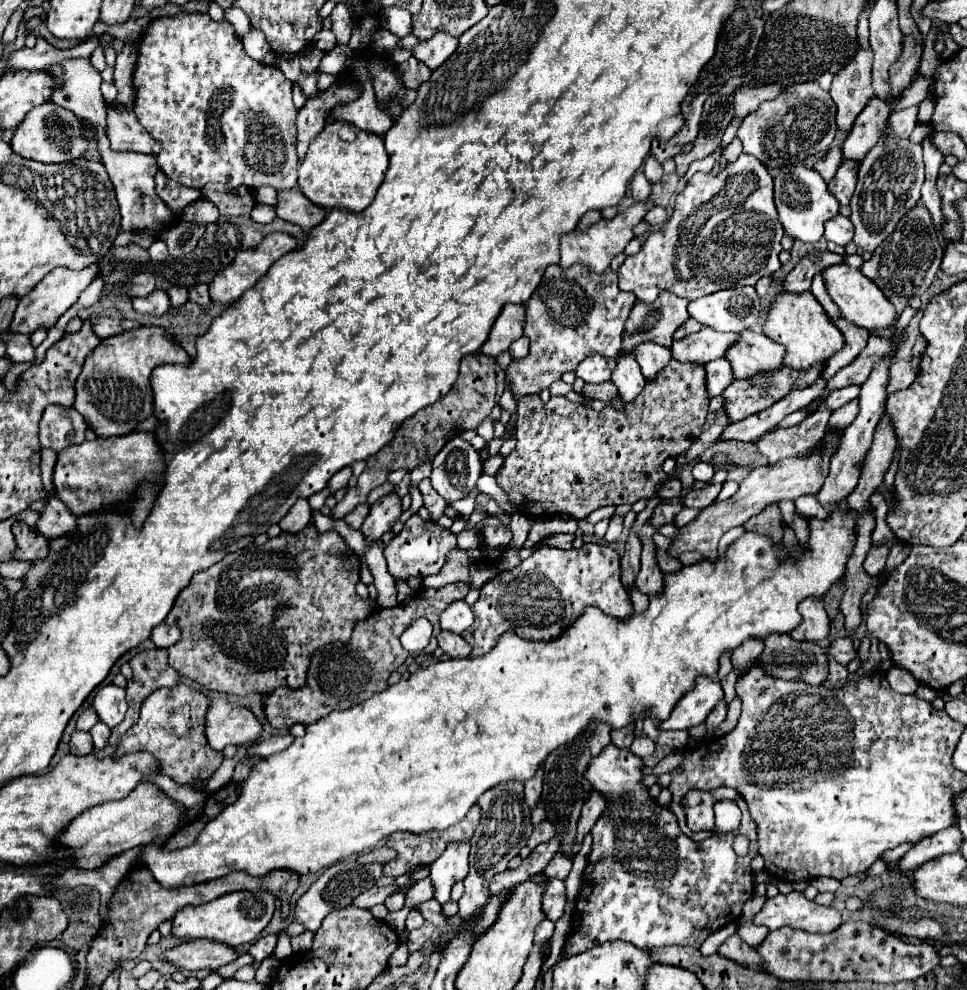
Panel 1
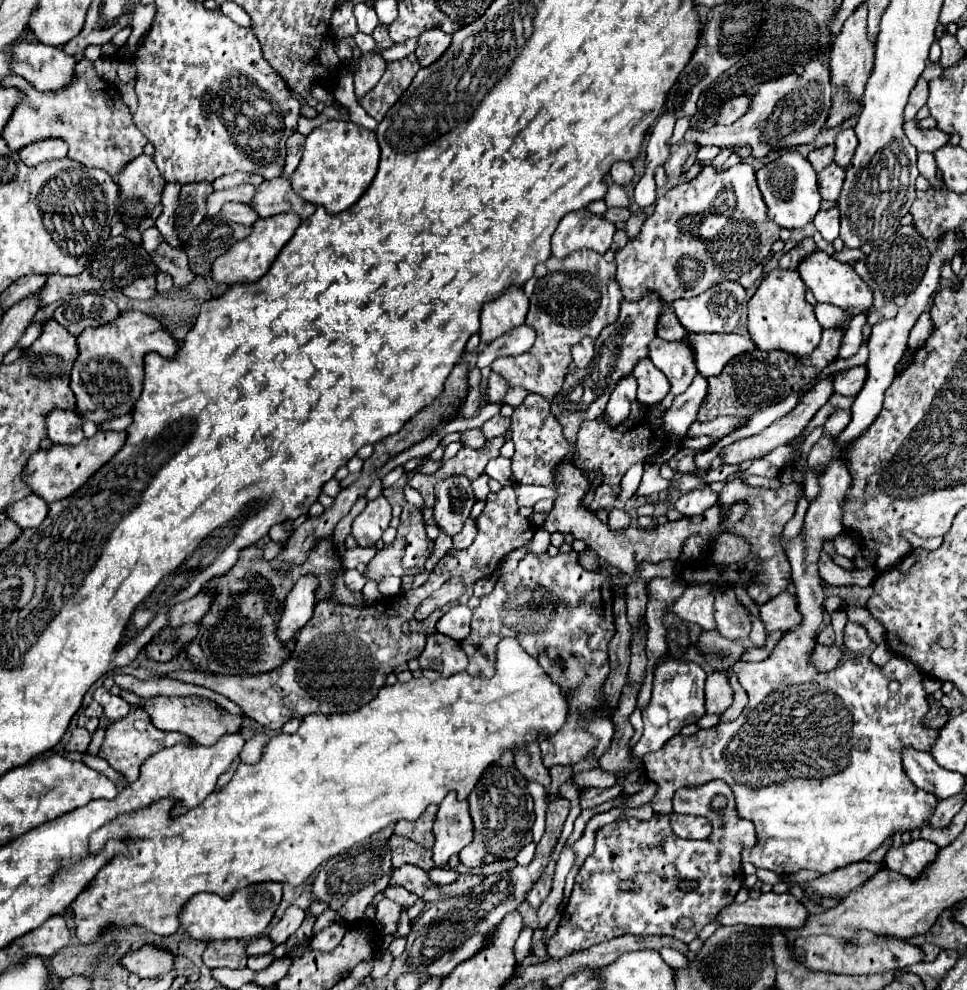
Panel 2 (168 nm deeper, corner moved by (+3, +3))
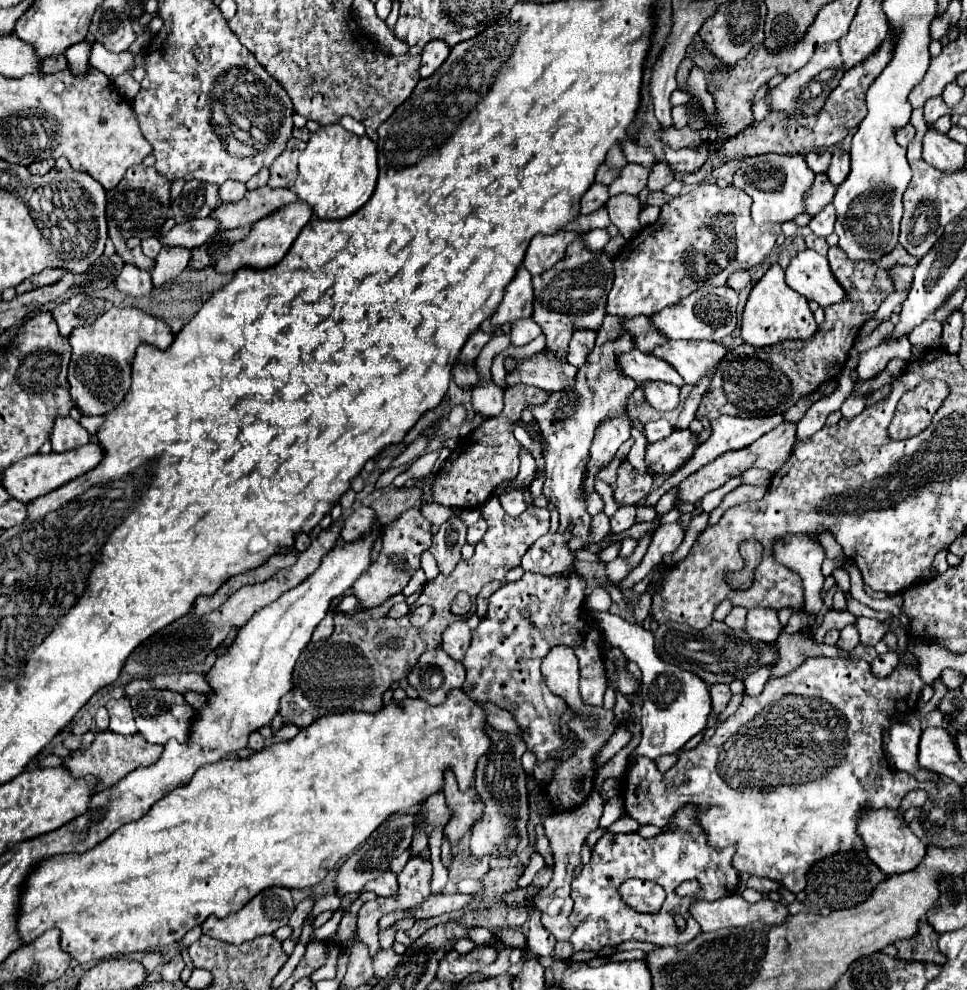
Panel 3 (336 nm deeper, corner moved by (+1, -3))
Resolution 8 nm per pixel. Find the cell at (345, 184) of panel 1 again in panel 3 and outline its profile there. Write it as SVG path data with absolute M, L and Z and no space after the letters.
M328 124L320 126L318 132L310 134L310 140L306 144L306 150L300 154L298 162L298 178L294 182L294 192L298 198L312 206L314 214L324 220L340 220L348 218L356 210L360 210L372 196L378 180L378 150L376 144L368 136L356 136L348 130L344 130L340 124Z

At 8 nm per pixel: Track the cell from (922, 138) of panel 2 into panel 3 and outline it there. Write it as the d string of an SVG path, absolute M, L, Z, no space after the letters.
M906 124L904 128L900 128L898 132L896 132L896 140L898 140L898 144L900 146L908 146L912 140L914 140L914 134L916 134L916 130L914 130L914 126L912 124Z

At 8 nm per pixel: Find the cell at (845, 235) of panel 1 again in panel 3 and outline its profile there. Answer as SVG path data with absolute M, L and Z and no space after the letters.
M828 204L820 214L814 216L814 220L810 222L810 228L816 236L830 236L834 232L834 222L836 222L836 212L834 206Z

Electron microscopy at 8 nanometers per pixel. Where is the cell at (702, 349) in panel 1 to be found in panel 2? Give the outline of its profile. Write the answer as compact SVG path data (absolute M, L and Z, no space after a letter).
M654 338L652 344L648 344L648 358L652 360L652 364L656 368L660 368L670 384L672 384L672 392L660 402L664 410L670 408L672 400L682 394L692 378L694 378L694 368L692 368L692 348L686 348L684 340L680 342L666 342L660 338Z

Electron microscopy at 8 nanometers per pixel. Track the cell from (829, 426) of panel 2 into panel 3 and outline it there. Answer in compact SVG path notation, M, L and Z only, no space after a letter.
M848 398L844 404L842 404L842 416L844 418L854 418L856 414L862 412L862 408L866 408L866 400L864 398Z

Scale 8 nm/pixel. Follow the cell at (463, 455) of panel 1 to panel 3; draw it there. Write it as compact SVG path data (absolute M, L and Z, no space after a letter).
M454 508L454 514L450 516L448 522L444 522L438 532L432 536L432 546L430 552L436 558L440 572L450 574L456 562L460 560L460 548L466 542L466 530L468 526L460 518L462 510Z

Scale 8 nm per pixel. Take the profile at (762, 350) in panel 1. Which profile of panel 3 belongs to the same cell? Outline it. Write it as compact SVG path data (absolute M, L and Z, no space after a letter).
M702 340L702 342L664 342L662 346L652 350L654 356L670 362L686 384L694 386L706 374L714 372L722 358L728 354L728 348L718 342Z

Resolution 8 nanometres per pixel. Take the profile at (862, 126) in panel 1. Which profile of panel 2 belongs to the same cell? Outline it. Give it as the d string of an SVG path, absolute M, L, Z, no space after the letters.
M852 128L842 130L836 136L836 156L834 156L834 162L840 168L848 168L854 150L856 150L856 134L854 134L854 130Z

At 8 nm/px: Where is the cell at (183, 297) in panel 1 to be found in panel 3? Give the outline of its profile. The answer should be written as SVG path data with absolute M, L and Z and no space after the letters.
M164 246L156 256L156 268L152 272L154 286L162 286L166 280L176 278L190 262L190 250L184 246Z

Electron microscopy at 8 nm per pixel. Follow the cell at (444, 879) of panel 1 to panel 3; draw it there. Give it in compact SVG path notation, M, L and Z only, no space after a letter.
M452 772L446 774L444 796L446 796L446 806L452 810L450 822L444 826L444 838L450 844L456 844L464 838L466 832L474 828L474 824L482 816L482 802L478 800L474 788L470 788L468 792L460 792Z

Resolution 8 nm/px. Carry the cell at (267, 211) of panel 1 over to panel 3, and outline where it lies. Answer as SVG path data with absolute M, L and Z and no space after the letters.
M208 216L208 218L202 218L202 220L176 224L170 232L160 236L160 242L164 246L194 248L194 246L202 246L214 232L218 232L218 220Z

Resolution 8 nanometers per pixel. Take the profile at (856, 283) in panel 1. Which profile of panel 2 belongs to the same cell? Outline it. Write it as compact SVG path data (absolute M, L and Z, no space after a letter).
M812 252L810 256L806 256L798 264L798 272L800 272L802 282L806 284L808 290L812 290L818 302L828 302L838 308L848 308L848 306L860 306L862 310L872 308L872 292L868 284L854 272L852 266L842 264L824 252Z

